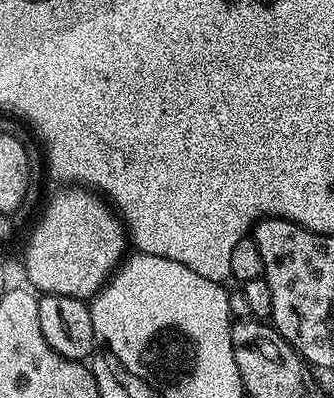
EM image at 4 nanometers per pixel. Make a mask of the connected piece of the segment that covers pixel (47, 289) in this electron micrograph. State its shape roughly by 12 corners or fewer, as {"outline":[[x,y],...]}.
{"outline":[[71,184],[27,242],[40,295],[90,300],[129,239],[107,199]]}

